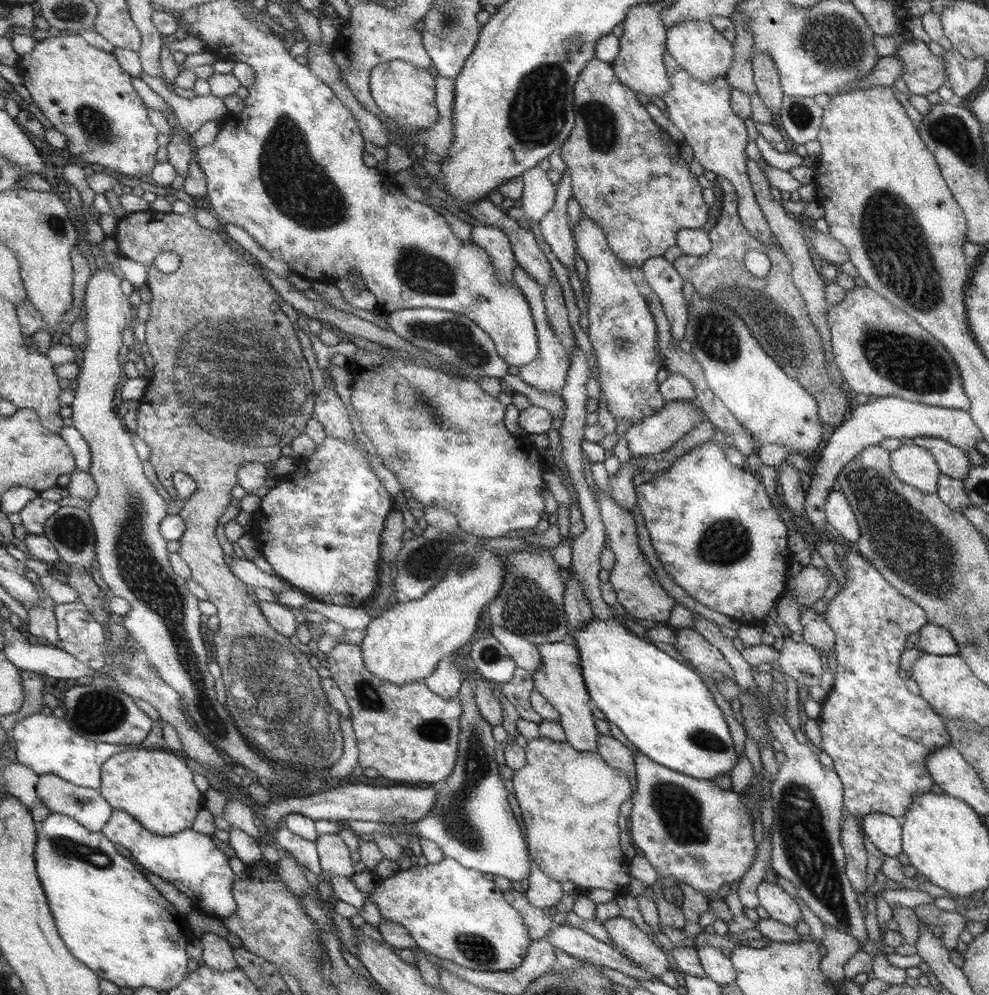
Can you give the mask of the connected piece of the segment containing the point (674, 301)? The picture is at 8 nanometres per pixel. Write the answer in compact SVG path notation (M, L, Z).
M664 256L648 259L642 267L645 283L648 282L653 292L661 297L666 316L672 325L674 346L685 336L688 324L686 301L682 295L684 280L678 274L673 263Z

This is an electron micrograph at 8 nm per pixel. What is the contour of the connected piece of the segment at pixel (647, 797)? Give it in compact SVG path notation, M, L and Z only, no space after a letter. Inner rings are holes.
M634 753L633 756L638 784L630 798L633 807L628 817L629 830L633 844L644 852L643 856L649 860L658 876L673 876L677 884L686 883L702 894L717 892L725 884L730 886L734 881L742 880L756 852L756 840L752 836L752 814L746 808L746 802L738 800L738 794L732 789L724 790L713 781L698 780L666 768L644 753Z

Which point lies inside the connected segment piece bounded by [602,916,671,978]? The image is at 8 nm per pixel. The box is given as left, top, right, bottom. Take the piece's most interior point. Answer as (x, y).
(630, 941)

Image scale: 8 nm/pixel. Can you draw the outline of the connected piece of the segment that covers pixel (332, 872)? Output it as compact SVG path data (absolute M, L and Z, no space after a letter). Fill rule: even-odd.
M337 833L323 834L317 839L317 854L322 872L318 880L327 881L332 886L332 877L352 877L355 874L348 845Z

